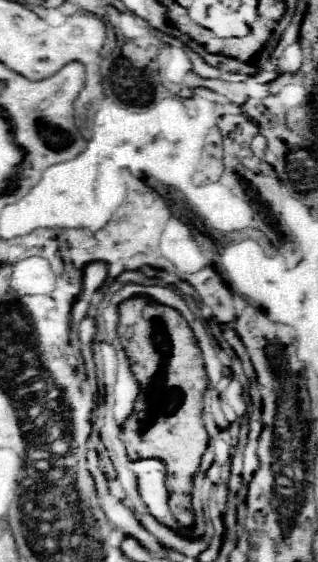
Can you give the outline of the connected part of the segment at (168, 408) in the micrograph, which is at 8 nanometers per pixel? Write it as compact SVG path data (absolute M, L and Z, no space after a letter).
M130 297L120 303L118 307L120 323L118 323L118 335L122 339L122 347L132 363L132 373L140 383L140 397L134 405L134 411L122 425L122 441L126 445L128 457L132 461L156 457L164 461L166 465L166 485L170 493L170 511L176 517L176 521L184 527L192 525L194 513L190 507L190 491L192 491L192 477L200 469L200 459L208 447L208 433L204 429L202 421L202 395L208 387L208 375L204 369L202 351L196 343L196 337L186 323L186 319L174 309L166 307L162 303L154 303L146 297Z

